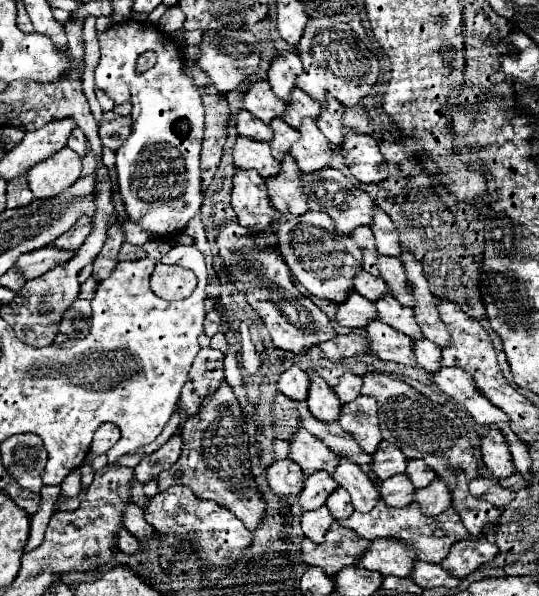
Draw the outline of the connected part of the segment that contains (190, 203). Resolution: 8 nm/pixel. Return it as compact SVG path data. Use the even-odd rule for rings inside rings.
M129 19L123 23L115 23L107 31L97 31L97 41L101 49L99 63L95 67L95 85L107 93L115 103L131 103L131 135L117 149L117 185L119 195L123 199L129 221L143 227L151 237L173 239L179 235L185 225L197 215L203 203L201 191L201 167L199 153L203 143L203 103L193 81L183 73L183 61L179 55L177 43L163 31L155 27L145 27L143 23ZM155 51L157 61L155 67L137 73L135 65L141 53Z

